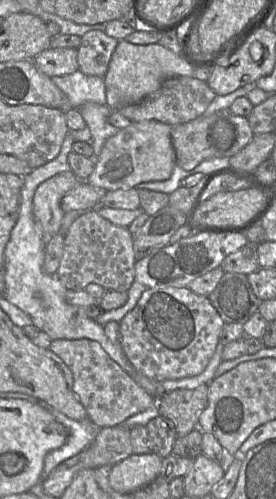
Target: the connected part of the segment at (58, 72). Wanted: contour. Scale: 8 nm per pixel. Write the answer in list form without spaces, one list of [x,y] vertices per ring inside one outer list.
[[[48,48],[40,52],[33,62],[48,77],[68,75],[79,69],[76,48]]]

